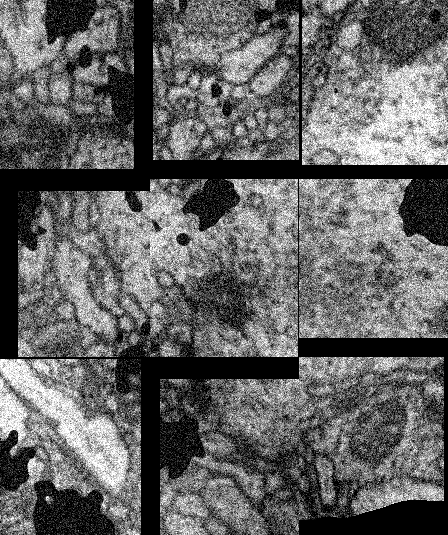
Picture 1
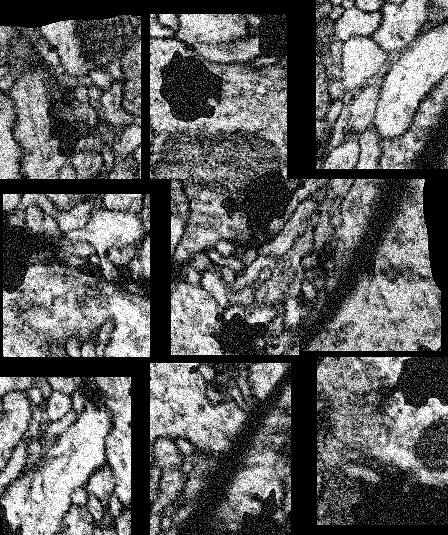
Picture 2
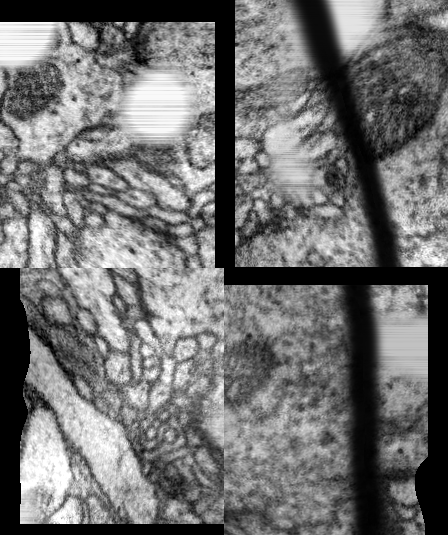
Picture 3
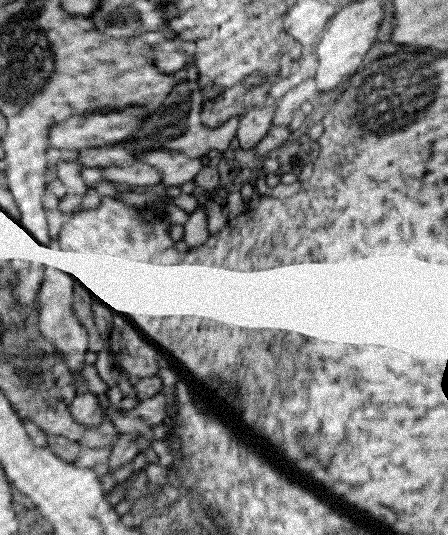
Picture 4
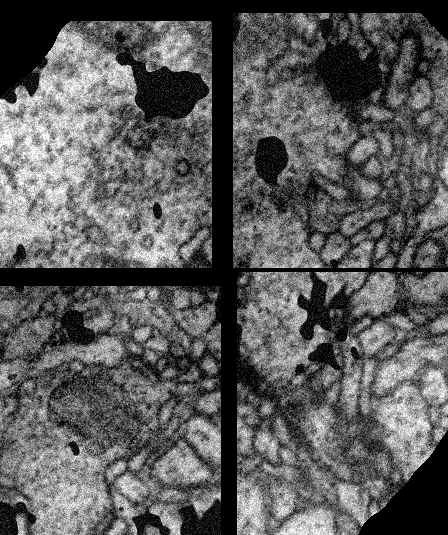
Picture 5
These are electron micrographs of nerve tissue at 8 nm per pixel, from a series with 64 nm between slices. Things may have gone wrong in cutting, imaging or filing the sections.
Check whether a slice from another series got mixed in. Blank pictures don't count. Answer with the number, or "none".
none

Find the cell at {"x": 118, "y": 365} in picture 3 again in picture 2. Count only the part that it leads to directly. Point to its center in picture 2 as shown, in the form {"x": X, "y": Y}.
{"x": 78, "y": 524}

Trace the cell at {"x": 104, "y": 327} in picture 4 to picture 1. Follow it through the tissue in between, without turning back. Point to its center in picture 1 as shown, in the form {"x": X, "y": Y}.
{"x": 91, "y": 241}

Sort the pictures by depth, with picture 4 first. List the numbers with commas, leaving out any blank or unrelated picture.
4, 3, 1, 5, 2

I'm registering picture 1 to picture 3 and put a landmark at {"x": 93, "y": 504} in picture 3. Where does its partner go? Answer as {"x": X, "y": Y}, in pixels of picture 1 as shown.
{"x": 54, "y": 460}

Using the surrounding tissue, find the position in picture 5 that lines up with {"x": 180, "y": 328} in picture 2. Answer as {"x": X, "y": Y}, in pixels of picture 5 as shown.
{"x": 269, "y": 328}

